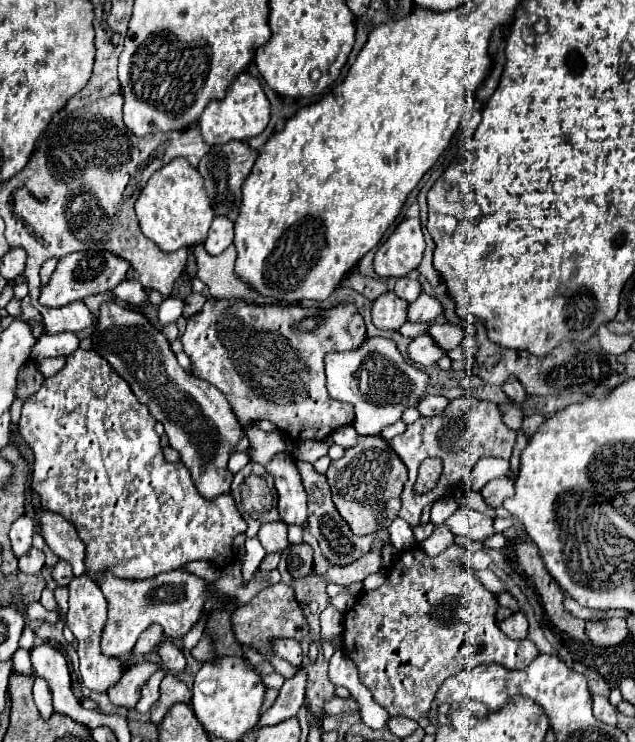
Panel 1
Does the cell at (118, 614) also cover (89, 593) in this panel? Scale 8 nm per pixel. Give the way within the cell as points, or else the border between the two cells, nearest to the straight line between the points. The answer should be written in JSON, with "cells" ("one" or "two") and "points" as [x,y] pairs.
{"cells":"two","points":[[99,583],[106,598],[108,610],[104,635],[101,638],[102,655],[109,658],[127,658]]}

